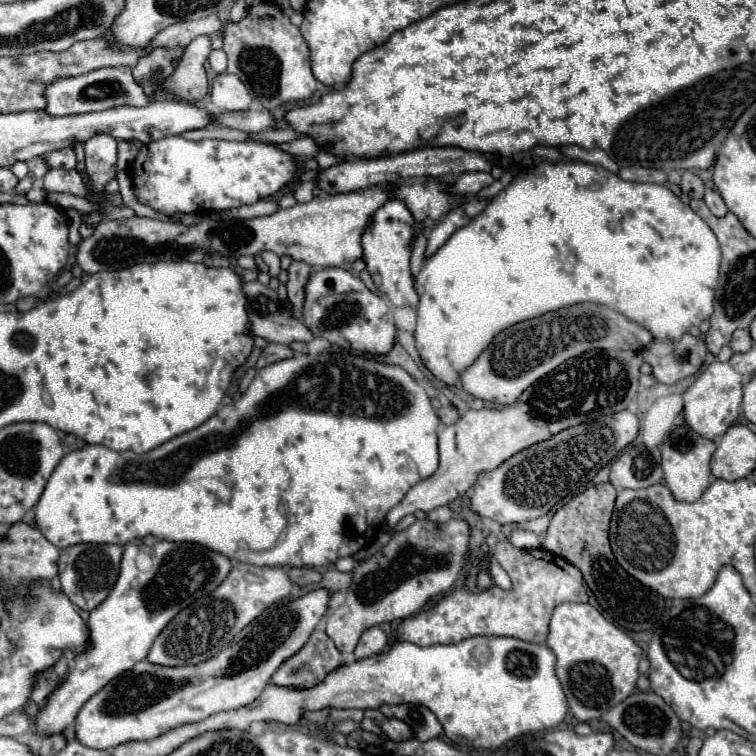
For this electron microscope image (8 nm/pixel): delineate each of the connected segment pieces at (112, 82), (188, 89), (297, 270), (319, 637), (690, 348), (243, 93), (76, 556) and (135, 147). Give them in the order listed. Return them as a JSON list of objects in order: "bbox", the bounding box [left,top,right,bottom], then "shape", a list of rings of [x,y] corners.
[{"bbox":[44,68,150,116],"shape":[[[100,68],[76,78],[58,78],[56,82],[48,84],[48,90],[44,90],[44,98],[46,98],[44,110],[50,116],[86,114],[116,106],[146,106],[150,102],[142,86],[134,82],[130,68]]]},{"bbox":[162,36,212,102],"shape":[[[198,36],[194,38],[176,66],[174,74],[164,80],[162,88],[172,90],[176,96],[188,100],[188,102],[198,102],[208,94],[208,80],[204,72],[204,62],[208,54],[212,52],[212,42],[208,36]]]},{"bbox":[288,262,312,318],"shape":[[[292,262],[292,266],[288,268],[288,288],[290,288],[290,302],[294,306],[294,316],[300,318],[302,316],[302,306],[304,306],[304,286],[308,276],[312,274],[312,266],[308,266],[306,262]]]},{"bbox":[270,630,346,690],"shape":[[[314,630],[310,640],[276,670],[270,682],[276,686],[306,690],[324,682],[326,674],[342,664],[346,664],[346,660],[328,634],[324,634],[324,630]]]},{"bbox":[642,334,708,384],"shape":[[[684,334],[678,342],[654,340],[642,350],[642,358],[652,366],[656,382],[674,384],[682,378],[694,376],[702,368],[706,352],[708,350],[702,338]]]},{"bbox":[210,74,252,112],"shape":[[[234,74],[216,76],[210,96],[212,96],[214,106],[222,112],[248,110],[250,104],[252,104],[252,98],[250,98],[246,86]]]},{"bbox":[60,544,124,610],"shape":[[[76,544],[60,554],[60,582],[68,598],[82,610],[94,610],[112,592],[122,560],[124,548],[118,544]]]},{"bbox":[118,140,142,170],"shape":[[[118,140],[118,170],[128,170],[130,162],[136,158],[142,142],[136,140]]]}]

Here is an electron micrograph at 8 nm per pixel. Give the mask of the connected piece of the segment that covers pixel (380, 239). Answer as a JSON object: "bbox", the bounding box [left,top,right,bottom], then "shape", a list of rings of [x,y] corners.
{"bbox":[362,198,418,306],"shape":[[[390,198],[376,214],[372,224],[362,236],[362,248],[364,248],[364,260],[368,266],[368,272],[374,280],[374,284],[380,288],[382,296],[390,300],[394,306],[402,304],[418,304],[418,294],[414,290],[414,280],[410,274],[410,252],[414,242],[414,218],[410,210],[396,198]]]}

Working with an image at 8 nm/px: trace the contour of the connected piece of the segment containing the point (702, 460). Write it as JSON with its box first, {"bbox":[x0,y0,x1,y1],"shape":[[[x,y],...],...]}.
{"bbox":[662,424,716,502],"shape":[[[682,424],[682,426],[674,428],[674,432],[662,444],[662,468],[664,468],[666,486],[672,490],[676,500],[694,502],[708,488],[708,484],[712,480],[710,458],[712,458],[714,450],[716,450],[714,440],[708,440],[708,438],[696,434],[690,426]]]}

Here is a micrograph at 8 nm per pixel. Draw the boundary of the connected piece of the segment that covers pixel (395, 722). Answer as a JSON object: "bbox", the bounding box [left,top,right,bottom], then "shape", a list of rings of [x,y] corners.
{"bbox":[382,718,414,742],"shape":[[[386,718],[386,720],[382,722],[382,730],[384,730],[384,734],[386,734],[390,740],[394,740],[394,742],[402,742],[402,740],[414,738],[410,726],[408,726],[406,722],[400,722],[398,718]]]}

